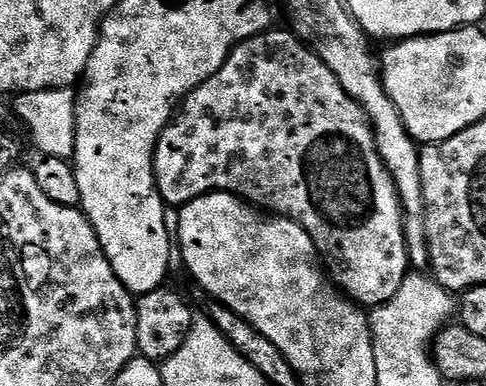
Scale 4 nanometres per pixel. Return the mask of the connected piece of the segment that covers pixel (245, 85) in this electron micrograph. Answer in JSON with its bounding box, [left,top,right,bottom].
[152,32,410,307]

